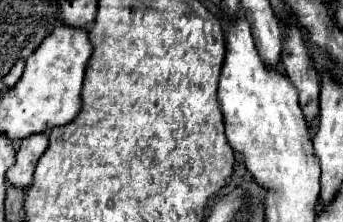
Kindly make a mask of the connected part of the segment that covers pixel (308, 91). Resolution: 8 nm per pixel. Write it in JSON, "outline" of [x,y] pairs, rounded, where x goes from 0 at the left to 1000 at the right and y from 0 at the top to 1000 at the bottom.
{"outline":[[[837,140],[831,158],[831,212],[819,239],[819,293],[854,374],[854,392],[872,410],[872,482],[895,536],[901,590],[913,581],[913,545],[930,518],[930,419],[936,419],[936,365],[930,329],[913,302],[895,212],[878,176],[872,140]]]}

